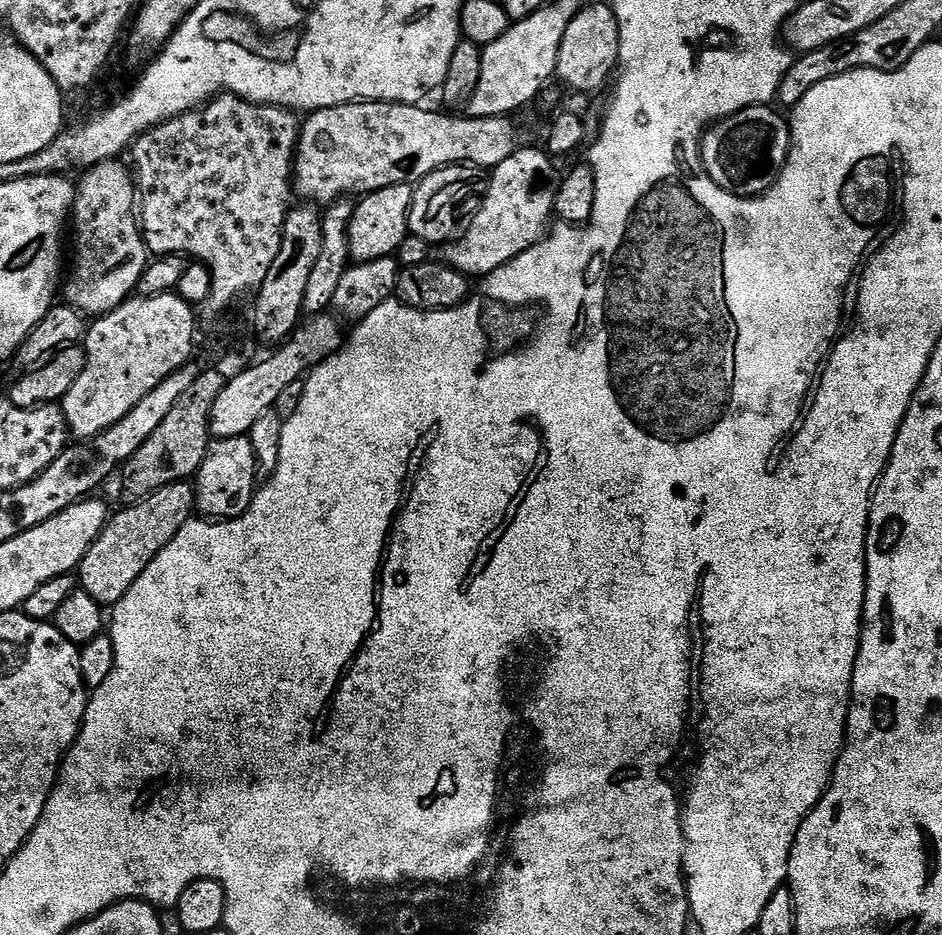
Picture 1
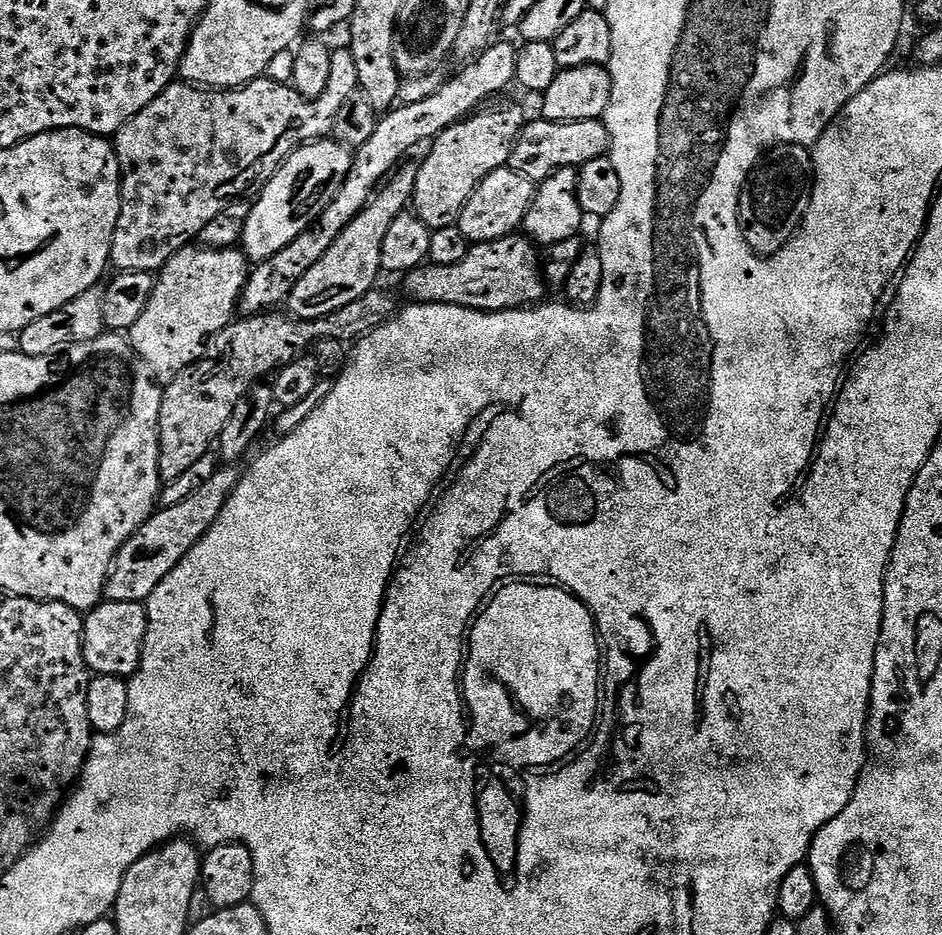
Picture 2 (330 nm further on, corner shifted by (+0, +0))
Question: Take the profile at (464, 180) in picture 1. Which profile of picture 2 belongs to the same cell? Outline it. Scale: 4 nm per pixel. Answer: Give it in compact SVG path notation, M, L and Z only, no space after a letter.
M511 166L499 168L491 172L476 187L474 194L470 194L466 206L460 211L458 226L472 244L481 244L513 235L523 225L535 196L536 188L533 181L527 180L522 173Z

